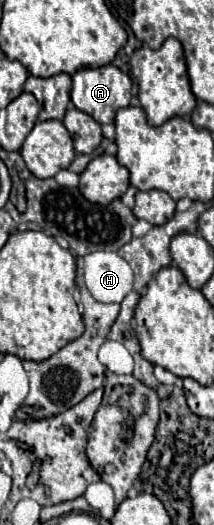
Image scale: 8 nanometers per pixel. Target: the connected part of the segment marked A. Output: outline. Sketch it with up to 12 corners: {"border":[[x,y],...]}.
{"border":[[113,64],[73,74],[71,102],[99,124],[129,106],[131,78]]}

